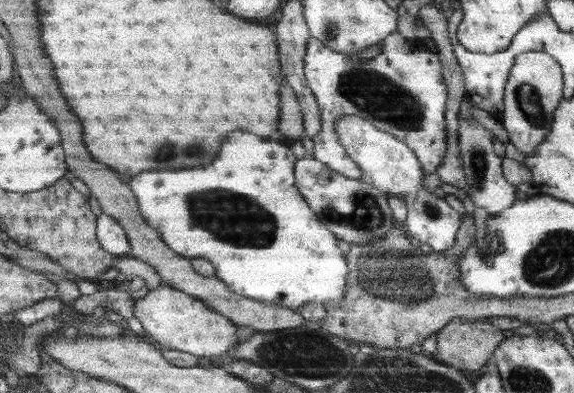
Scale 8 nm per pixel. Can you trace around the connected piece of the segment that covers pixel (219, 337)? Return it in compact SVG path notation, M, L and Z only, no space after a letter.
M167 283L138 300L136 315L143 321L147 332L161 348L183 350L195 356L223 356L239 342L237 324L228 316L213 310L205 301Z

